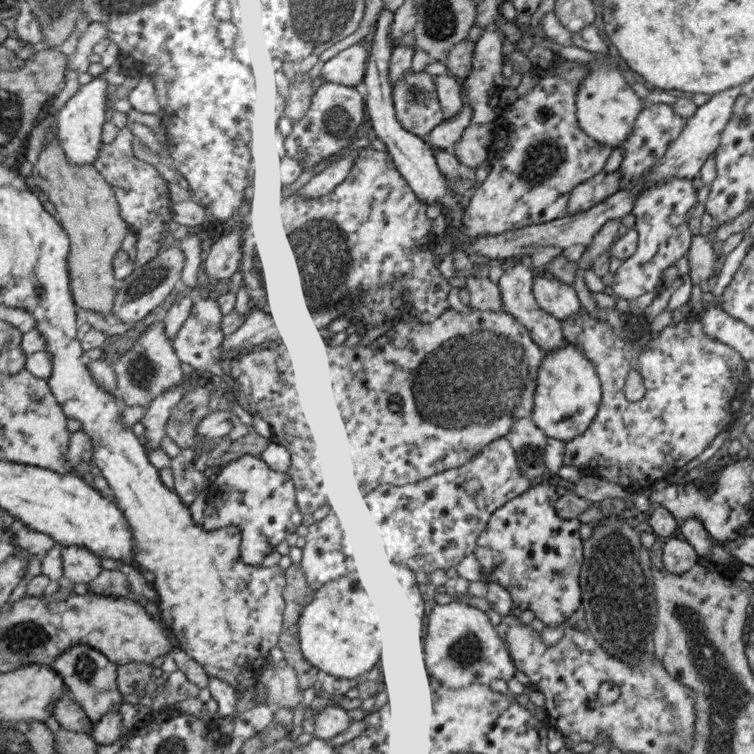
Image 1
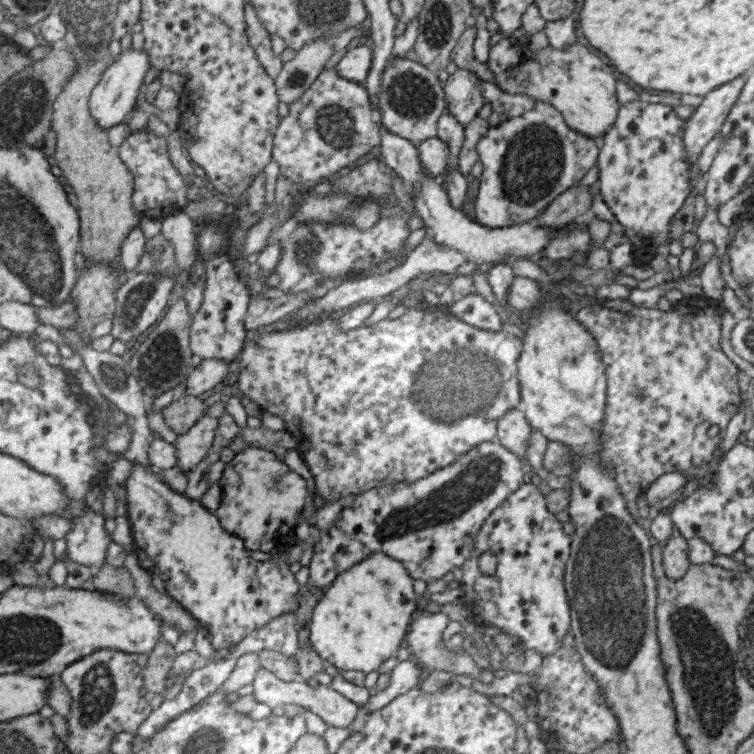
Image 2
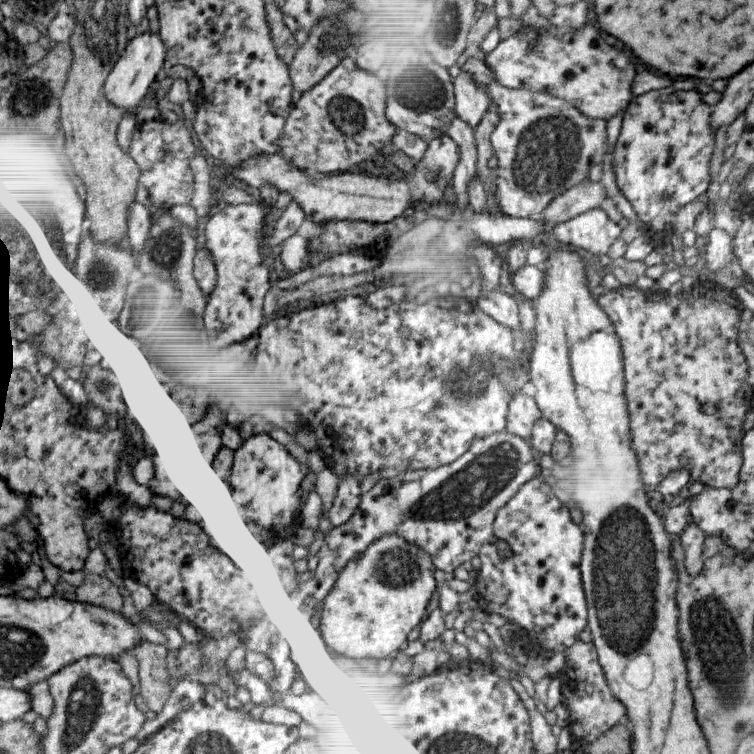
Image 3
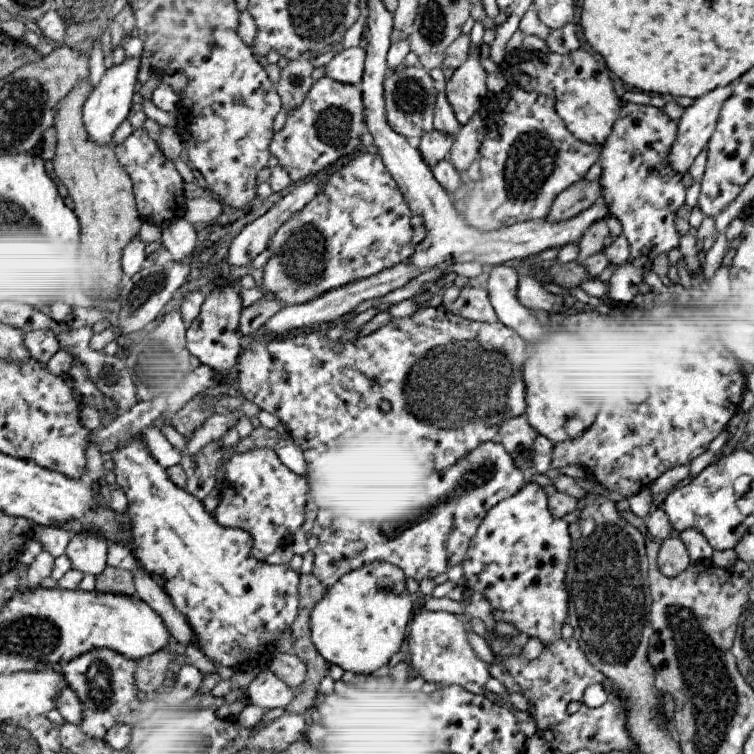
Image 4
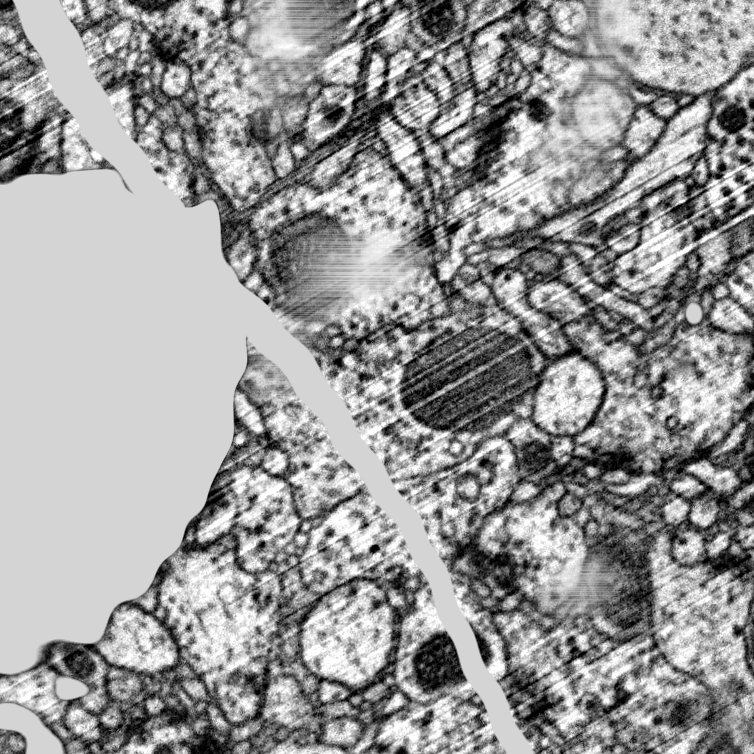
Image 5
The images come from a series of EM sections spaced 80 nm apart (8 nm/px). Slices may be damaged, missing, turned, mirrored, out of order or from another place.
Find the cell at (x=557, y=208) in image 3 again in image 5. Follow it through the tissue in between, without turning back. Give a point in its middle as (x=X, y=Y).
(x=592, y=187)

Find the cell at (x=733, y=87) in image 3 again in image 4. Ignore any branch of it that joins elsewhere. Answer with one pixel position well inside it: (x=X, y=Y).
(x=695, y=126)

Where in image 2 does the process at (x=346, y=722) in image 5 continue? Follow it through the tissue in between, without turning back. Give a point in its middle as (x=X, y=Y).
(x=336, y=711)

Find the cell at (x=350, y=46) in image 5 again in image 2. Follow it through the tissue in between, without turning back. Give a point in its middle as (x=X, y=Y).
(x=356, y=66)

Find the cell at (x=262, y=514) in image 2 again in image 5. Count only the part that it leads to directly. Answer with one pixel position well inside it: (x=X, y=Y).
(x=258, y=508)

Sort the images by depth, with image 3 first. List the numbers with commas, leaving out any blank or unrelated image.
3, 2, 4, 1, 5

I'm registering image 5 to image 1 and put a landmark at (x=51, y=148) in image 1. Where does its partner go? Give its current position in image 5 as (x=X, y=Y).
(x=56, y=153)

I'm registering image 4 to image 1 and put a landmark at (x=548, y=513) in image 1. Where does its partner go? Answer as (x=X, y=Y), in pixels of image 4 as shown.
(x=540, y=515)

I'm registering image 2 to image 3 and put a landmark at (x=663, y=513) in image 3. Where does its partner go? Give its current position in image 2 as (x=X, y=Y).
(x=649, y=523)

